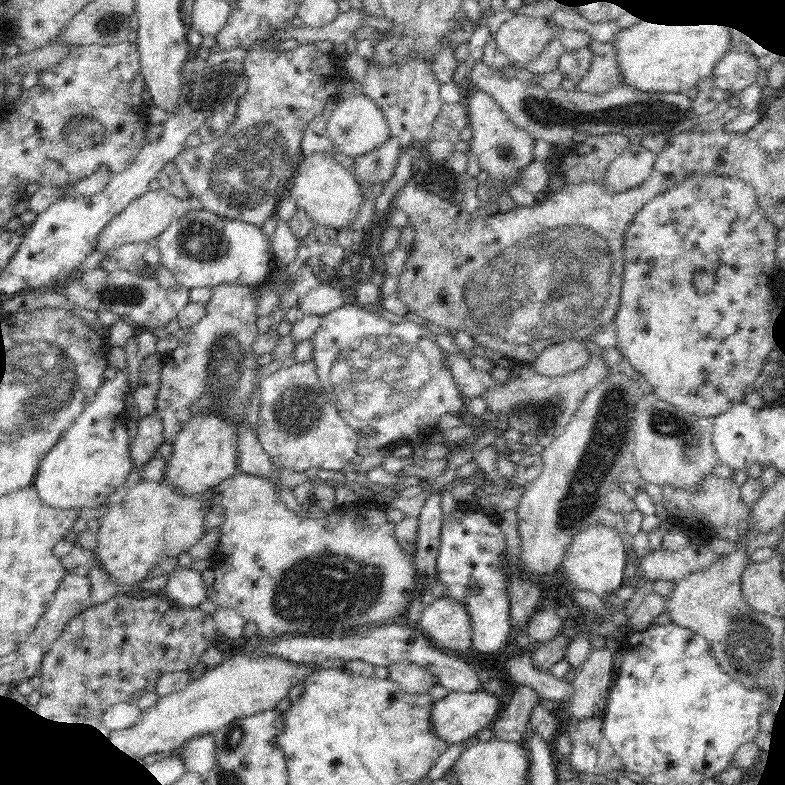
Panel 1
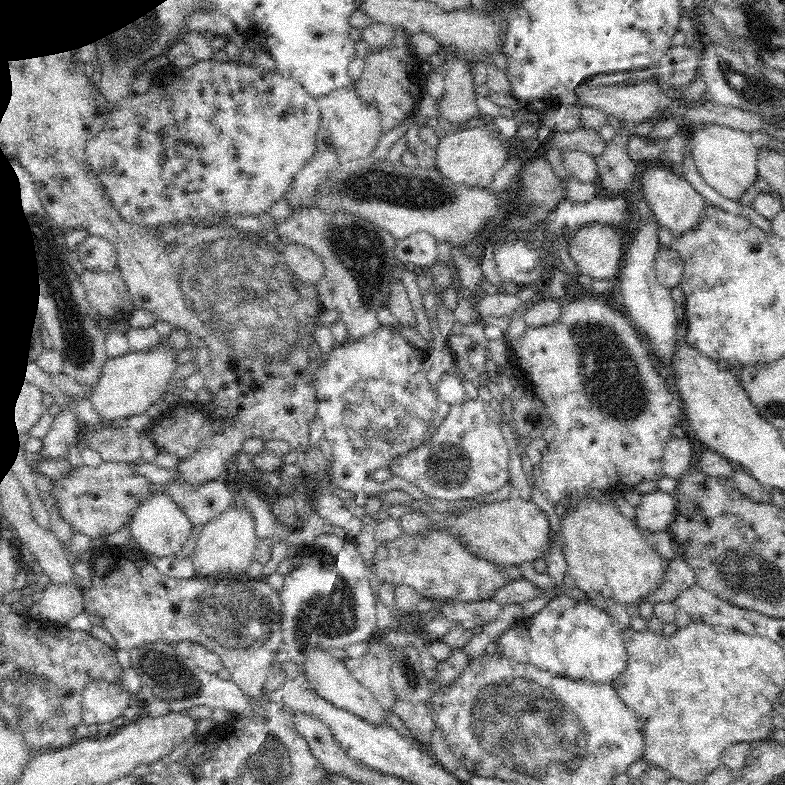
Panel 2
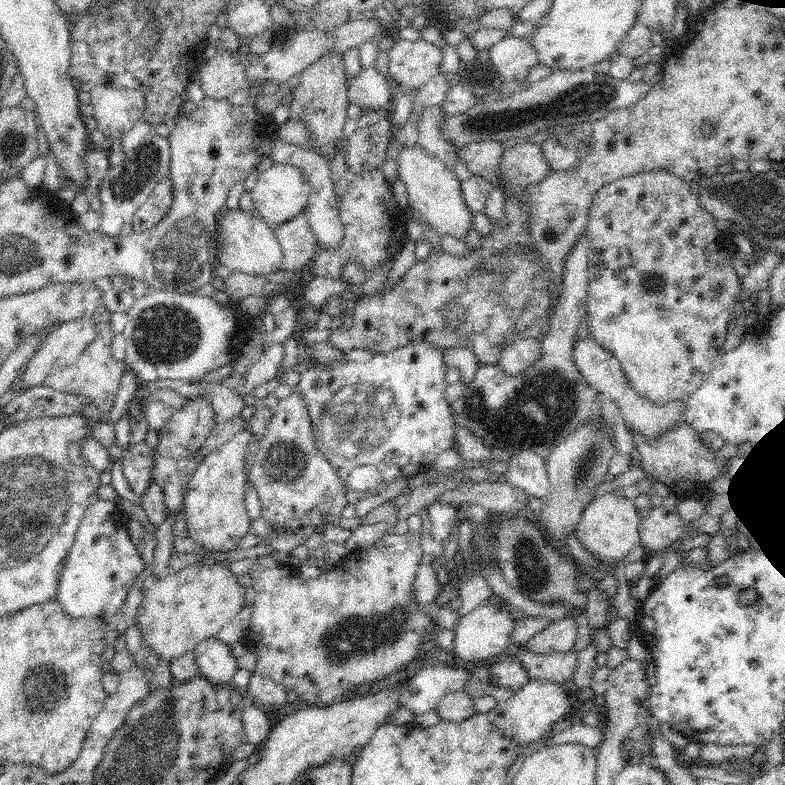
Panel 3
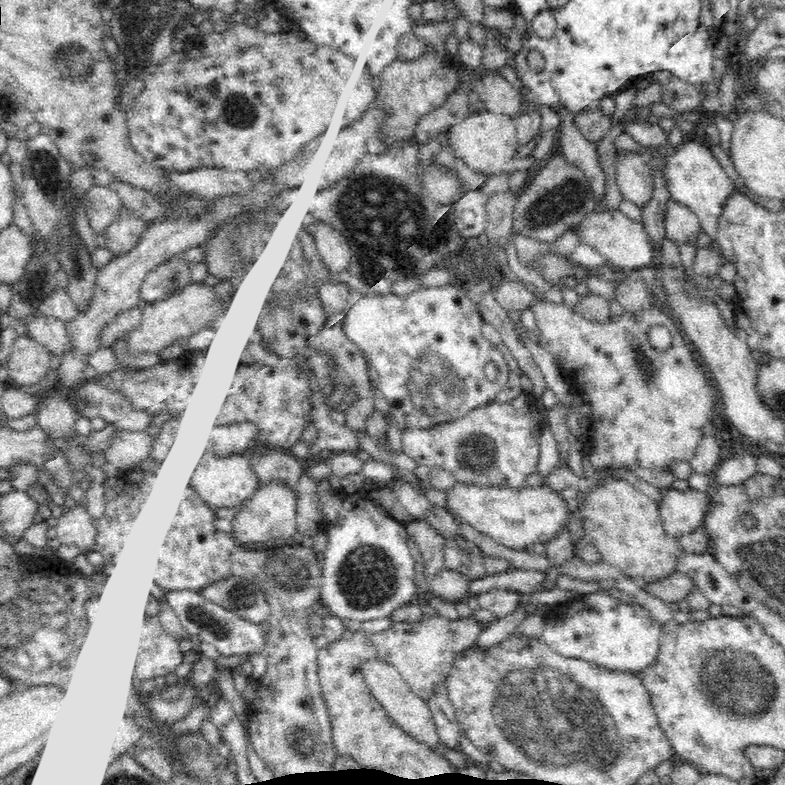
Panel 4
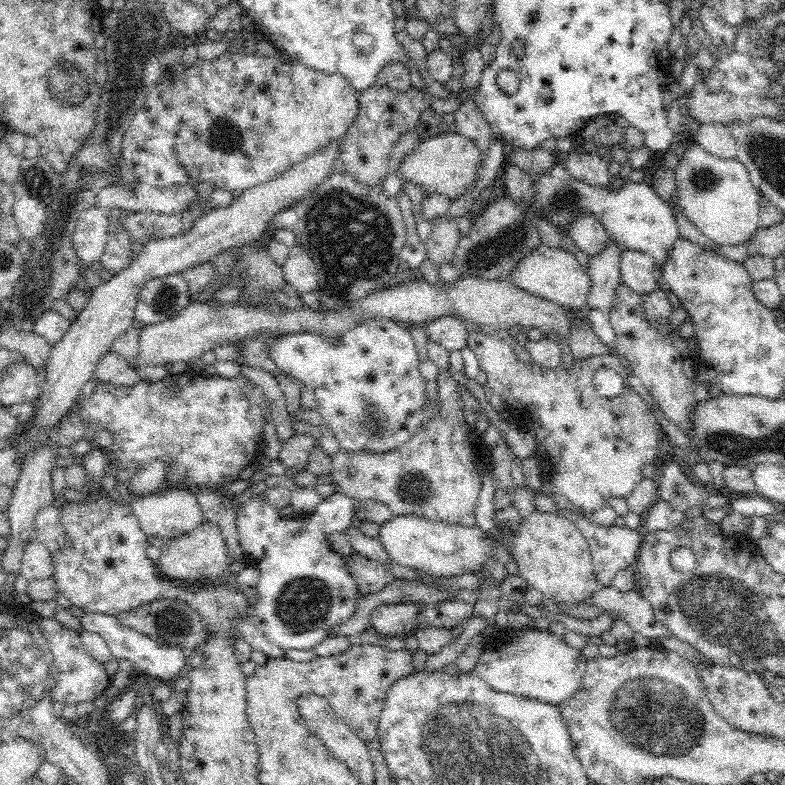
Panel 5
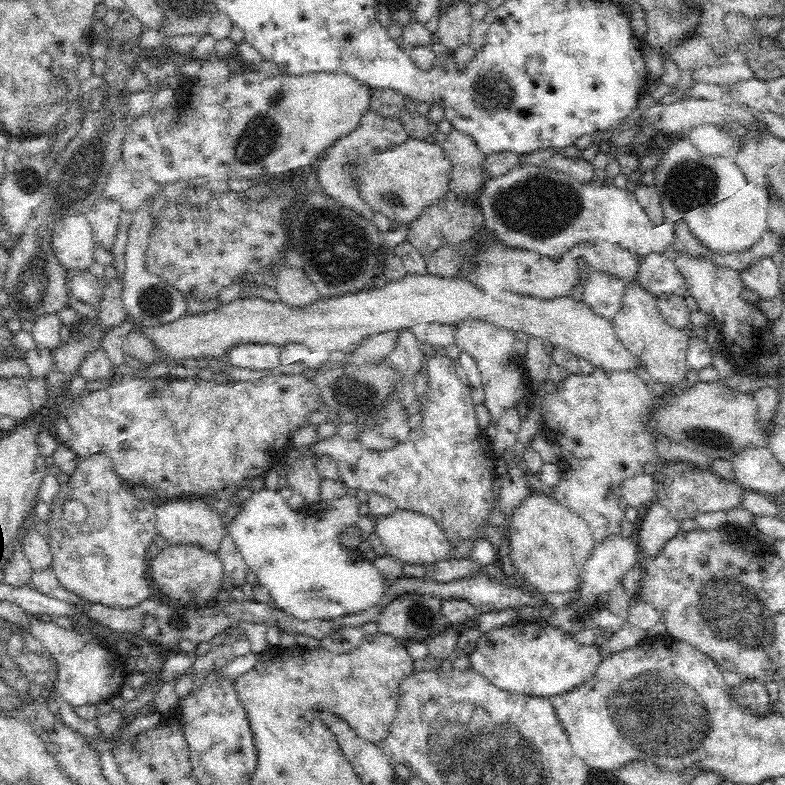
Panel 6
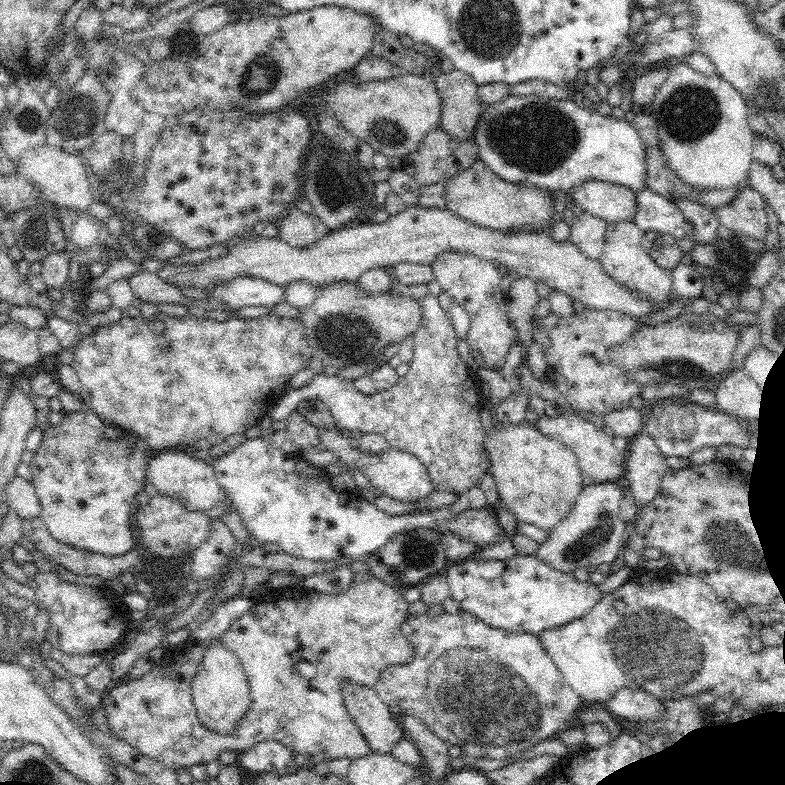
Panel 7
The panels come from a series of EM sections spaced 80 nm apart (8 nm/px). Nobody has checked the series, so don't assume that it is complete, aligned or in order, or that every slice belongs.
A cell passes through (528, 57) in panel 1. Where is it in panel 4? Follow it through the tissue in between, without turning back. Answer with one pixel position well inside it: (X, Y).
(29, 360)

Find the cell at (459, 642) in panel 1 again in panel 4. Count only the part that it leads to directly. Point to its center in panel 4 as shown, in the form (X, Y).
(624, 243)

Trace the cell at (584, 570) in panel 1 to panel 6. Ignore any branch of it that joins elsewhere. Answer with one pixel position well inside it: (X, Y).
(401, 182)

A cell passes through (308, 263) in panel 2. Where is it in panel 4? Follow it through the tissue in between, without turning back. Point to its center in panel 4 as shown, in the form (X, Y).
(333, 249)

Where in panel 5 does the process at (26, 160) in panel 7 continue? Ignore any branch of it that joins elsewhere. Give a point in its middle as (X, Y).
(89, 238)

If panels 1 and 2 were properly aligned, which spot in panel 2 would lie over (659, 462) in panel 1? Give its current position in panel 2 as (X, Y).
(368, 127)

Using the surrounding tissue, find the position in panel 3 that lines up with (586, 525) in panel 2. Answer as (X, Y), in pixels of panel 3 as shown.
(213, 598)

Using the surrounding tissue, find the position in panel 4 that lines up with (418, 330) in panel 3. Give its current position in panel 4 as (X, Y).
(344, 328)

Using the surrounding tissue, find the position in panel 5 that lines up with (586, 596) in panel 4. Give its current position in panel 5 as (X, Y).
(519, 630)

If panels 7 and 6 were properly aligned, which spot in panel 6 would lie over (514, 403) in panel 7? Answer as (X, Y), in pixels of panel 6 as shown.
(522, 466)

